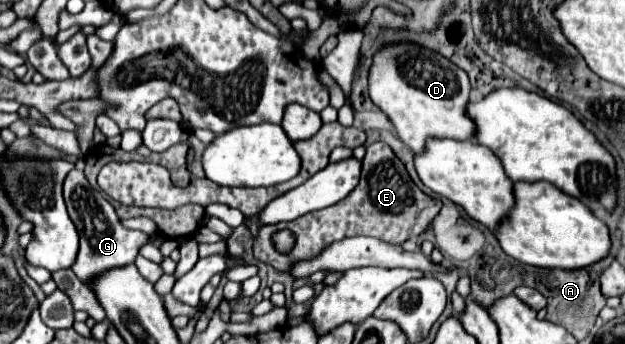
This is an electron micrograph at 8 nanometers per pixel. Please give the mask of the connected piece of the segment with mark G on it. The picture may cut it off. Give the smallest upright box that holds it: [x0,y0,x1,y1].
[63,169,149,283]

